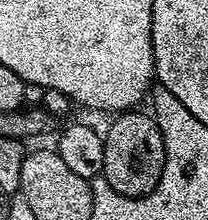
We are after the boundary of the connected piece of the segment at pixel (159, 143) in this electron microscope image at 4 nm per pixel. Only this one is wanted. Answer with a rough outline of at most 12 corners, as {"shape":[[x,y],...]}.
{"shape":[[132,108],[103,134],[102,178],[144,198],[165,164],[163,131]]}

